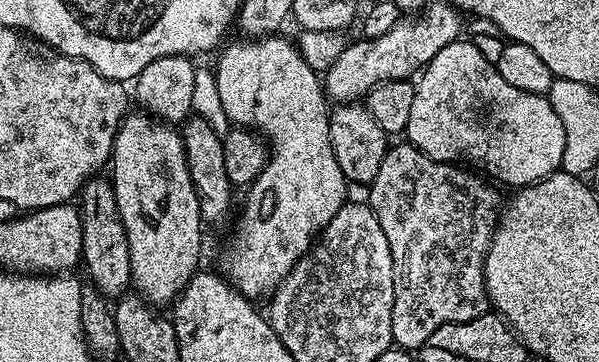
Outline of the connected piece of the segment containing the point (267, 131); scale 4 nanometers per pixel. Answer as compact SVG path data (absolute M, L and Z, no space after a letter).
M267 35L259 37L257 40L249 40L246 43L249 45L241 45L238 41L232 42L230 46L227 44L217 54L217 56L219 55L218 67L216 66L213 70L216 88L220 93L220 99L223 101L224 114L229 118L231 126L253 129L259 137L268 139L269 156L266 158L266 166L264 171L260 171L260 175L245 190L246 202L242 205L242 214L238 217L238 226L235 227L234 234L231 235L230 242L227 243L226 250L222 253L222 269L220 268L221 276L225 277L239 293L243 293L245 297L251 299L259 299L258 297L266 299L273 294L278 284L288 275L288 271L292 271L294 264L308 252L310 246L314 244L316 238L326 228L326 224L332 219L332 215L336 215L336 211L340 211L340 207L346 204L348 200L348 194L346 194L348 182L346 176L340 171L340 163L336 163L336 155L332 151L332 143L330 142L330 115L332 109L324 92L323 78L315 73L312 67L308 67L308 63L304 63L297 44L291 38L289 41L288 38L282 36Z

